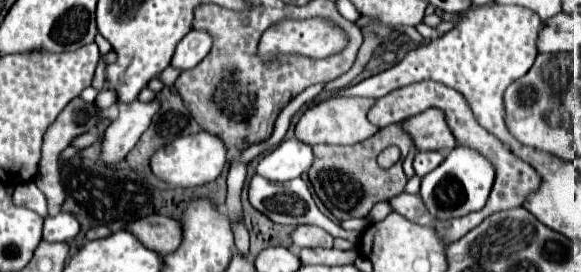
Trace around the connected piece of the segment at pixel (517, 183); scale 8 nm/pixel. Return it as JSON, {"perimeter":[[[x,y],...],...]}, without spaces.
{"perimeter":[[[419,81],[419,83],[411,83],[411,85],[405,85],[405,87],[399,87],[383,97],[379,97],[375,101],[375,105],[369,109],[367,113],[367,119],[377,125],[379,129],[381,127],[387,127],[391,123],[399,123],[403,119],[407,119],[409,115],[417,115],[425,111],[425,109],[437,108],[441,109],[445,113],[445,121],[453,133],[453,137],[457,139],[457,145],[463,145],[463,147],[469,147],[469,149],[475,149],[479,151],[483,157],[487,157],[493,167],[495,167],[495,183],[493,183],[493,193],[489,195],[489,201],[487,205],[477,211],[477,213],[469,213],[465,217],[459,217],[459,219],[453,219],[453,225],[449,223],[439,223],[439,221],[433,221],[425,209],[425,205],[421,205],[421,197],[413,197],[413,195],[407,195],[407,193],[401,193],[401,195],[395,195],[393,199],[389,199],[389,205],[395,213],[403,215],[405,219],[409,219],[411,223],[417,223],[417,225],[425,225],[425,227],[433,227],[437,231],[437,235],[441,237],[441,241],[447,241],[447,243],[453,243],[457,239],[461,239],[467,231],[471,231],[473,227],[477,227],[485,217],[489,217],[491,213],[495,211],[505,211],[505,209],[513,209],[513,207],[521,207],[523,205],[523,199],[533,193],[537,187],[539,187],[539,175],[537,171],[521,161],[519,157],[515,157],[501,141],[497,141],[497,137],[493,137],[491,133],[485,133],[485,129],[481,129],[481,125],[477,125],[473,113],[469,113],[469,107],[465,105],[465,99],[461,97],[461,93],[449,89],[447,85],[443,83],[435,83],[435,81]]]}

